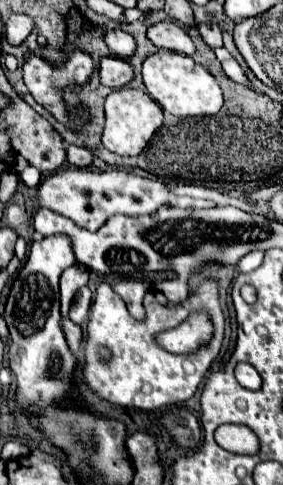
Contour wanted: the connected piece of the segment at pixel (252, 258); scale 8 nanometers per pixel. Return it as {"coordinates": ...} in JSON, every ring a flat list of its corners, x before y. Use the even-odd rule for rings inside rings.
{"coordinates":[[251,251,251,253,247,253,241,261,239,261,239,265,237,265,237,271,239,273,245,273,245,271,251,271,251,269,257,269,259,265,261,265,261,261,263,261,263,251]]}

